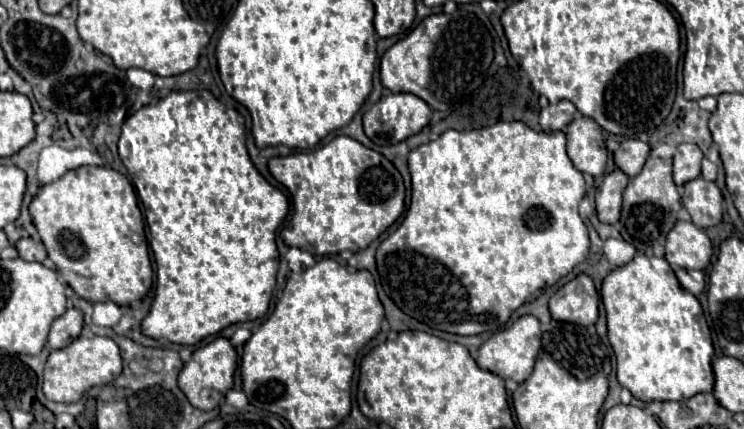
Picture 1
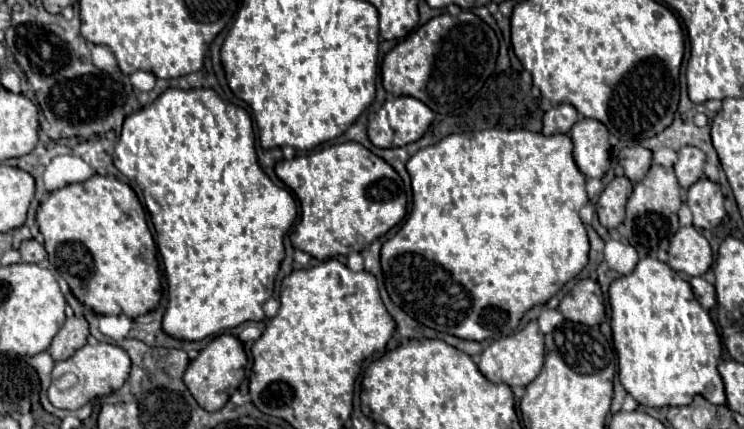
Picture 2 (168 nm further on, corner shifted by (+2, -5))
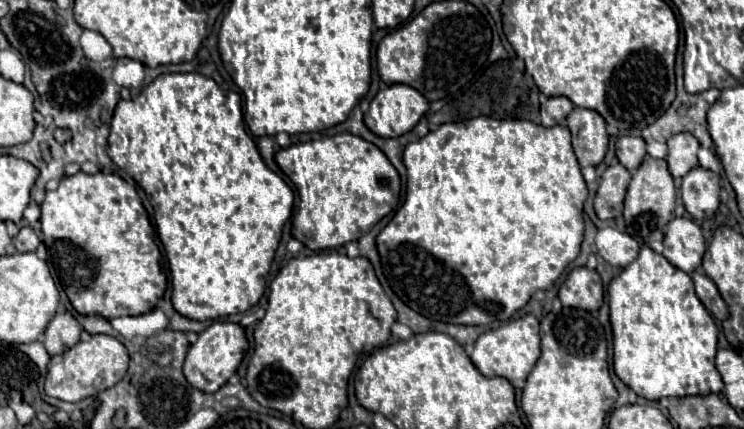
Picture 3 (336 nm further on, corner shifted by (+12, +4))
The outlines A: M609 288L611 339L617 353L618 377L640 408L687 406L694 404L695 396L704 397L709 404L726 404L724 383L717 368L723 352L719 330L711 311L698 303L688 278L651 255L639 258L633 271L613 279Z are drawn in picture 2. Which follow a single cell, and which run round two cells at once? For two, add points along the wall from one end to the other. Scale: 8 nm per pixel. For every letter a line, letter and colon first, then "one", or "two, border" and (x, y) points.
A: one

